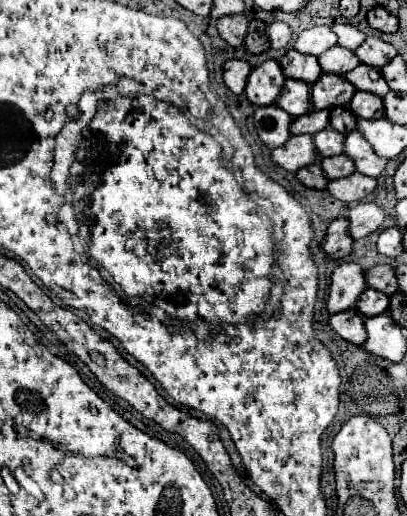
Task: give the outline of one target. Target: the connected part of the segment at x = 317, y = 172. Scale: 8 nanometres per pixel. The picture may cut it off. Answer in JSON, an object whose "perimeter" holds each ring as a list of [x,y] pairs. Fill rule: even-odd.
{"perimeter":[[[313,163],[313,165],[307,165],[305,169],[299,169],[297,177],[299,177],[299,181],[303,185],[313,187],[313,189],[327,189],[327,185],[329,185],[329,179],[323,173],[323,169],[321,169],[319,163]]]}

